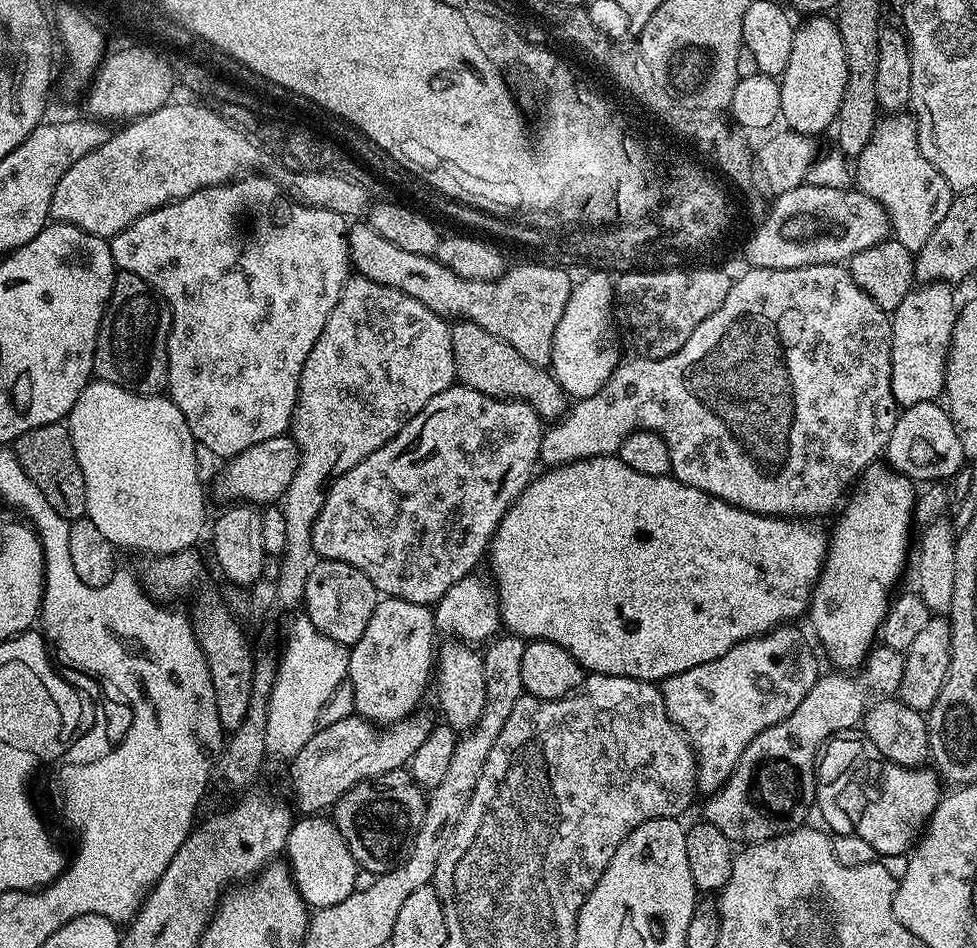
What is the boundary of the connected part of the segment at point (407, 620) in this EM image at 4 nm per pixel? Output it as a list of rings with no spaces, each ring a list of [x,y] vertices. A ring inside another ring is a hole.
[[[393,596],[387,598],[377,599],[376,609],[374,614],[370,617],[370,623],[366,626],[362,638],[358,638],[358,642],[351,645],[350,651],[346,656],[346,680],[352,686],[352,706],[355,715],[364,717],[365,720],[372,721],[377,726],[387,726],[390,724],[397,724],[398,721],[404,720],[405,717],[413,715],[417,711],[416,708],[420,704],[420,699],[424,696],[424,691],[427,690],[428,684],[430,688],[430,681],[434,676],[434,644],[432,648],[432,639],[438,636],[438,629],[434,619],[434,612],[427,604],[415,604],[414,602],[406,602],[402,598],[394,598]]]

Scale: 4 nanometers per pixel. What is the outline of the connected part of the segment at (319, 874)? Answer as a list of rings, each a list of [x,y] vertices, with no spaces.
[[[320,814],[299,817],[288,835],[285,853],[296,887],[311,907],[337,905],[356,891],[359,864],[329,817]]]

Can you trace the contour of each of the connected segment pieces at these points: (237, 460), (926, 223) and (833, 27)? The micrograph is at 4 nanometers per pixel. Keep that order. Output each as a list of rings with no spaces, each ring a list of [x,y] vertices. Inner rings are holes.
[[[291,435],[266,438],[266,442],[258,442],[231,457],[225,463],[228,465],[217,474],[212,492],[218,499],[228,500],[224,502],[247,502],[253,506],[275,505],[294,480],[299,461],[300,451]]]
[[[892,114],[884,119],[877,123],[866,148],[855,159],[854,182],[859,191],[874,198],[886,210],[890,232],[894,239],[902,242],[906,250],[915,254],[922,250],[922,246],[926,246],[926,238],[934,234],[934,226],[938,226],[938,222],[946,218],[946,210],[950,210],[954,193],[946,178],[942,178],[942,174],[938,174],[938,170],[934,170],[934,166],[926,162],[926,154],[922,154],[918,146],[915,119],[908,114]]]
[[[812,14],[805,20],[808,21],[796,28],[794,46],[790,46],[790,62],[786,62],[786,70],[779,77],[782,94],[780,115],[791,131],[816,138],[819,137],[819,132],[824,132],[827,128],[829,131],[836,123],[836,115],[842,106],[842,90],[846,90],[846,54],[842,51],[842,34],[835,19],[824,14]]]

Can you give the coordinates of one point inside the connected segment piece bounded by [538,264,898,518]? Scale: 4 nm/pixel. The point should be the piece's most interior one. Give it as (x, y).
(782, 397)

